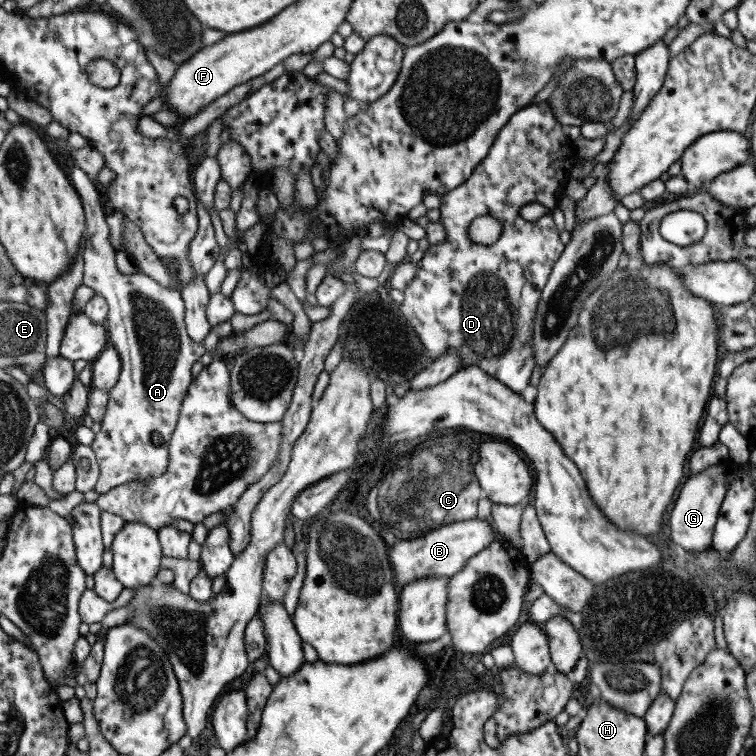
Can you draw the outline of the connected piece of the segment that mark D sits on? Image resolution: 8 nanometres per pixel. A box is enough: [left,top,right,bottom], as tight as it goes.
[398,101,570,393]

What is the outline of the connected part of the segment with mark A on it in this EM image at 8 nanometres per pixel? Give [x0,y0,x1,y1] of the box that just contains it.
[70,165,204,492]

